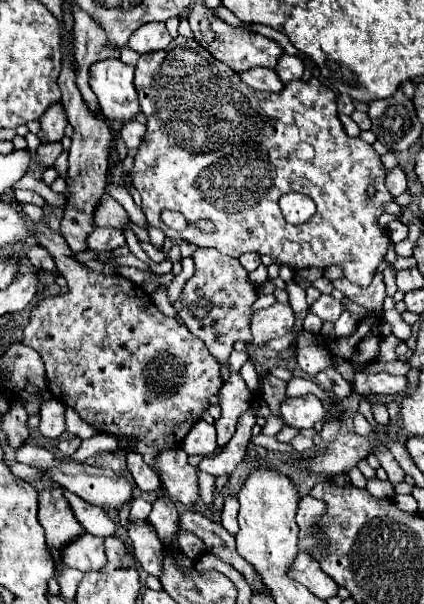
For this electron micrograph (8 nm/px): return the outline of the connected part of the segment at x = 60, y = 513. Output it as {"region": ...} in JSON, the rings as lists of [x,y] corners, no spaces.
{"region":[[[48,487],[38,493],[40,509],[38,519],[46,531],[46,543],[50,545],[56,563],[60,563],[62,547],[74,537],[84,533],[84,527],[76,521],[60,487]]]}

